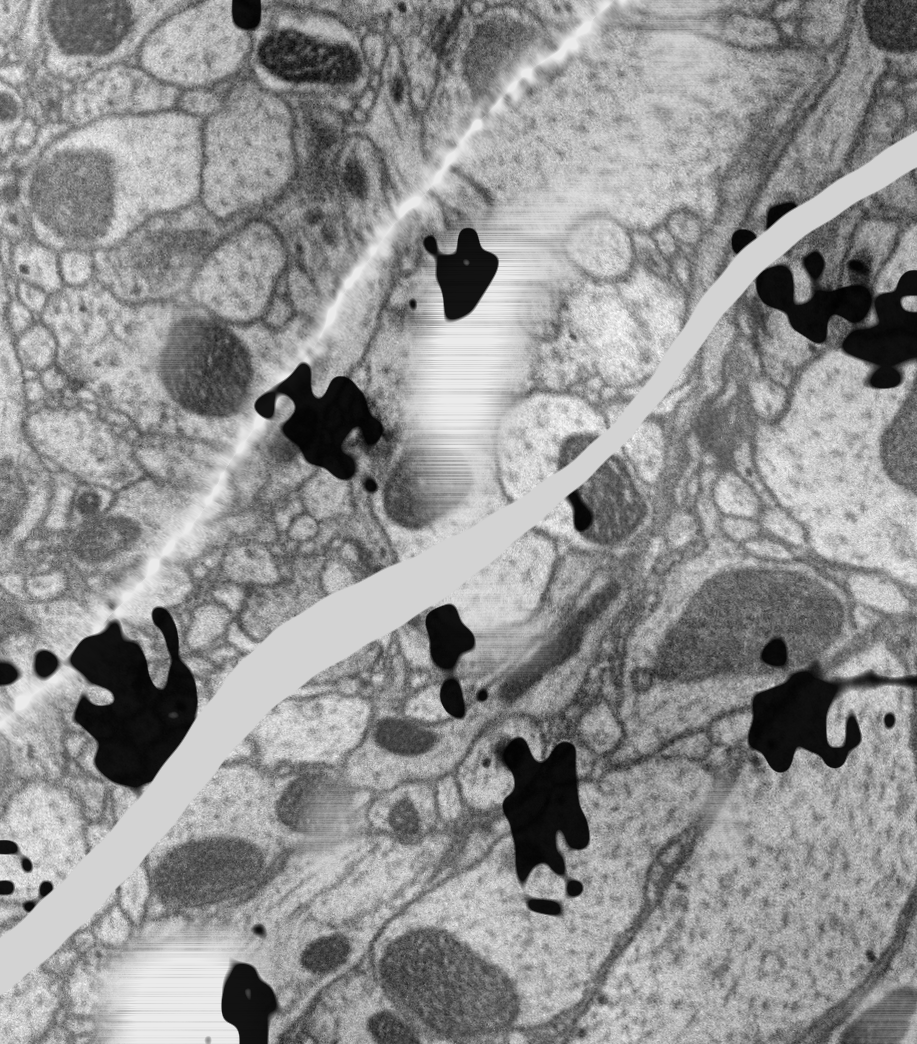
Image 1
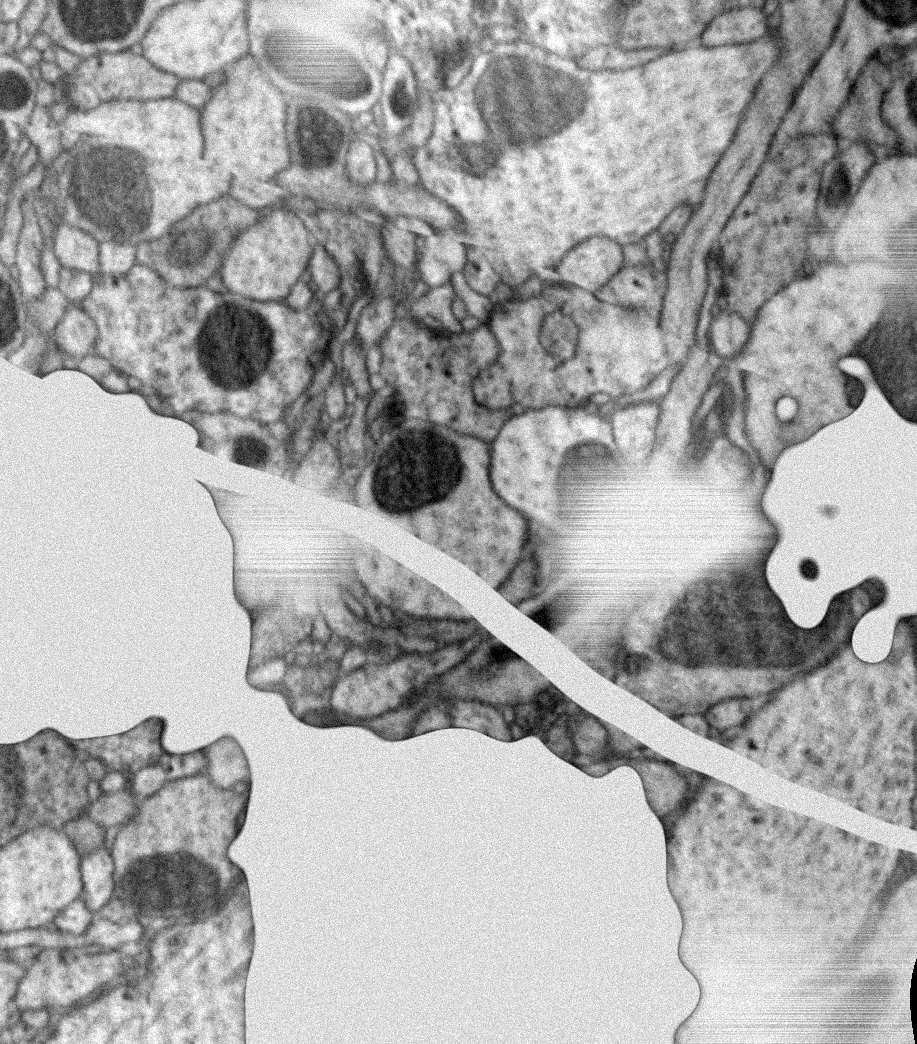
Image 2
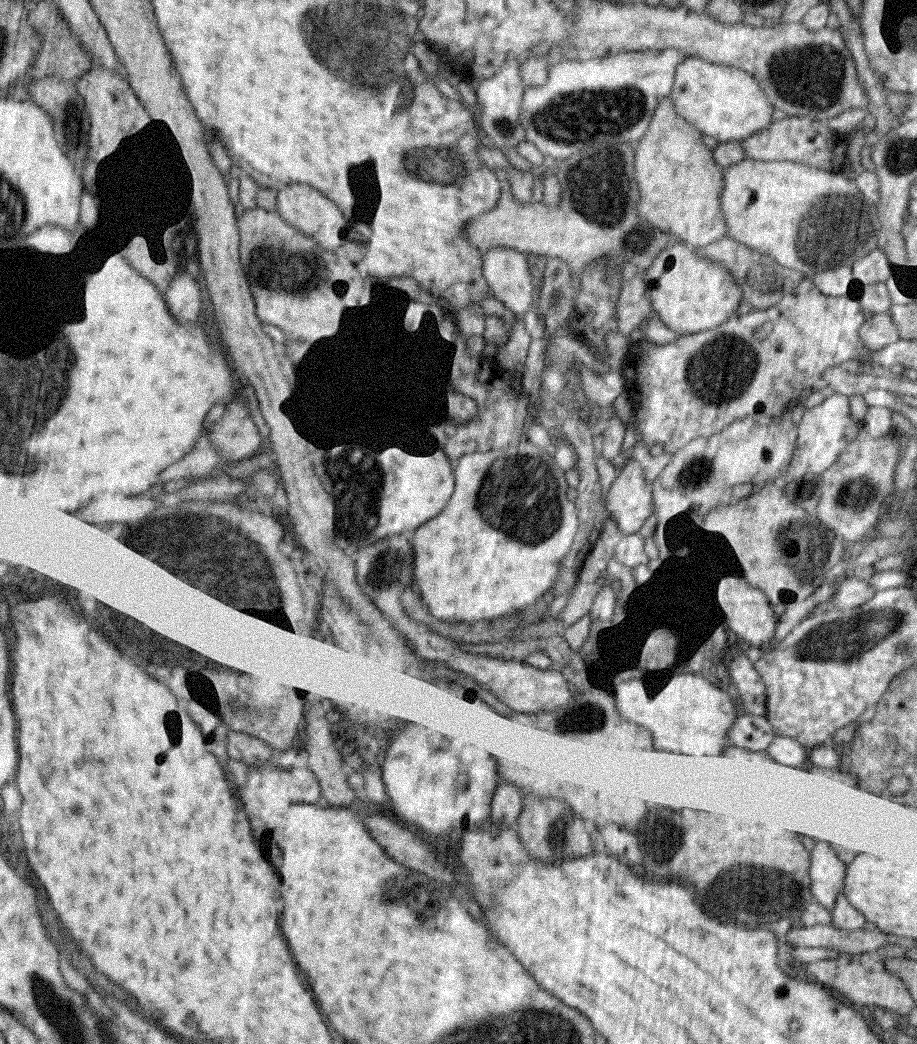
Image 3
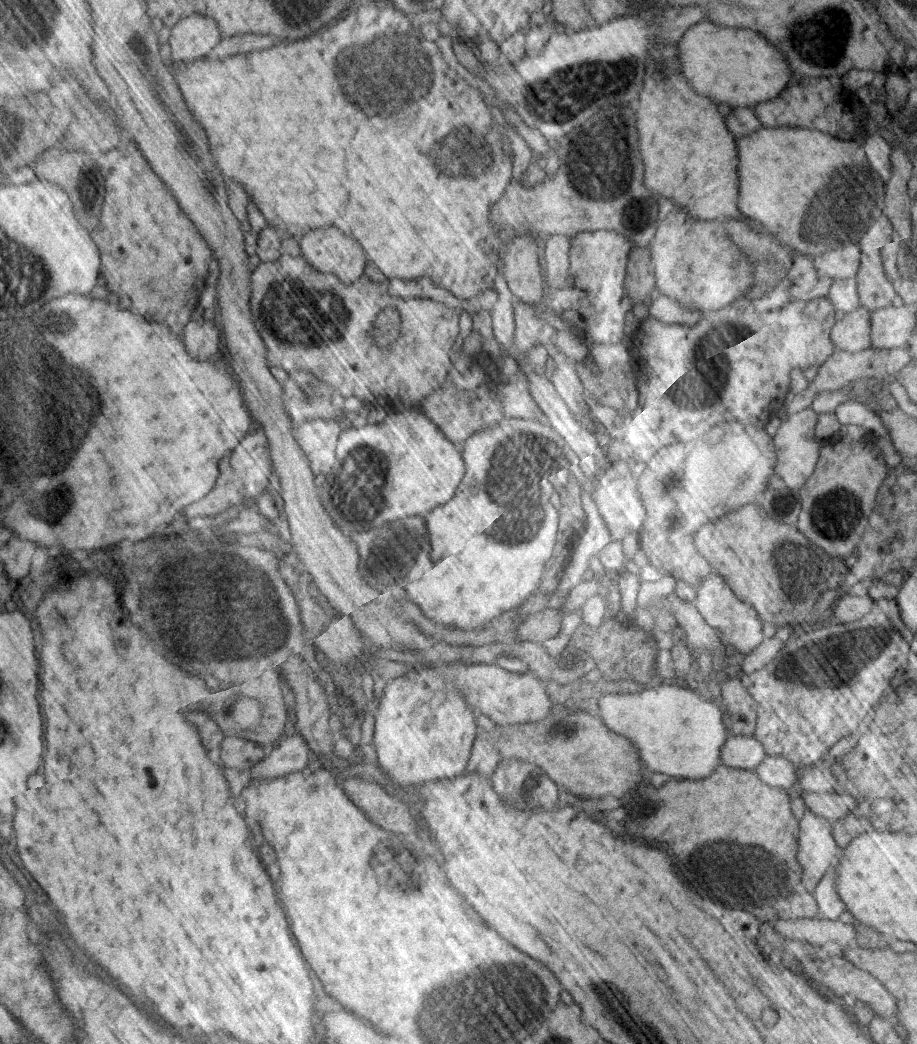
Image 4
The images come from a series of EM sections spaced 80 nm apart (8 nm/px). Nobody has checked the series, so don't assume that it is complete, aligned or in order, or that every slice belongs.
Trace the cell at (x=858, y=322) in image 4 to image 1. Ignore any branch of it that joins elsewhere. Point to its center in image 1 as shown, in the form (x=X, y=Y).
(x=38, y=348)

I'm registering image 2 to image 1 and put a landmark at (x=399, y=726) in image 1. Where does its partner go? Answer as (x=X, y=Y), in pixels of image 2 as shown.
(x=330, y=721)

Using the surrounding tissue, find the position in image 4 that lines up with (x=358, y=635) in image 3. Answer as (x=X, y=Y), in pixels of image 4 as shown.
(x=333, y=640)

